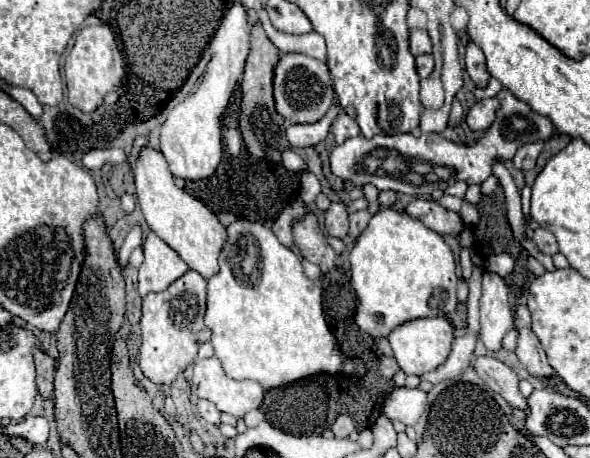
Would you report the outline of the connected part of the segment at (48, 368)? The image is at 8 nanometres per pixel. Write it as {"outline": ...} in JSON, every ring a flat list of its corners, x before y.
{"outline":[[36,350,34,352,34,362,36,362,36,386,38,392,44,398,50,398,54,392,54,358,50,358,46,352]]}

